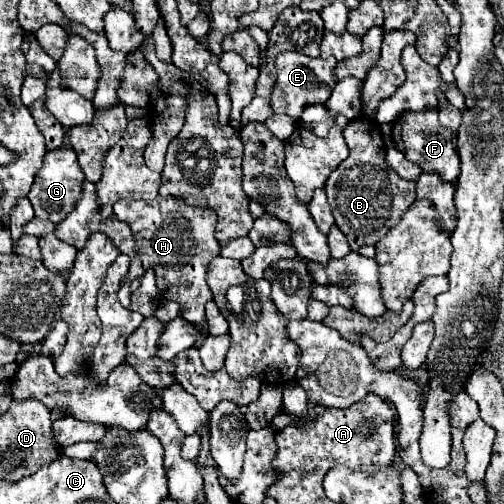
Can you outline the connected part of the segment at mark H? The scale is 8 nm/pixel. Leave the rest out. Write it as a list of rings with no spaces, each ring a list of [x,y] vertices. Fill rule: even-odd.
[[[155,197],[151,201],[121,199],[113,205],[117,219],[131,227],[137,255],[145,269],[153,269],[157,277],[157,289],[165,301],[179,303],[181,317],[193,325],[203,327],[205,303],[213,299],[211,289],[205,283],[207,267],[221,247],[215,239],[217,213],[201,207],[191,207],[175,197]]]

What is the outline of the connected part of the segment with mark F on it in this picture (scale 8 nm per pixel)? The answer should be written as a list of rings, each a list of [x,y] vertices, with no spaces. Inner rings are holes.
[[[437,109],[427,111],[405,111],[399,113],[393,121],[393,143],[397,149],[405,153],[405,157],[413,163],[417,163],[425,173],[439,173],[443,181],[453,183],[459,177],[459,155],[455,149],[455,133],[449,133],[449,129],[441,127],[437,121]]]

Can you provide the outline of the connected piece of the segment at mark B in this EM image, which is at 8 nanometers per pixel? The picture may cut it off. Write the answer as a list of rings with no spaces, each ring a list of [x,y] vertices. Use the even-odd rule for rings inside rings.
[[[357,117],[347,123],[343,137],[351,149],[349,157],[329,175],[325,193],[335,215],[335,225],[345,233],[353,251],[361,245],[375,245],[401,215],[415,201],[415,181],[405,181],[385,165],[385,143],[381,137],[379,123],[369,117]]]

